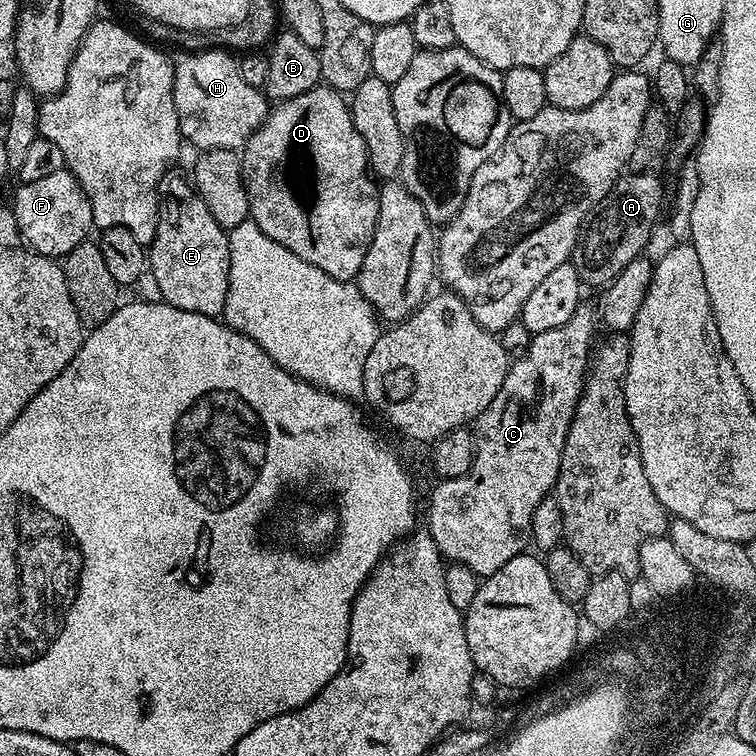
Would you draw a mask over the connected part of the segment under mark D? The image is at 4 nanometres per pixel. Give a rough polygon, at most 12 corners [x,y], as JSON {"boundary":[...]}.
{"boundary":[[279,101],[243,145],[250,219],[355,281],[380,194],[349,101]]}

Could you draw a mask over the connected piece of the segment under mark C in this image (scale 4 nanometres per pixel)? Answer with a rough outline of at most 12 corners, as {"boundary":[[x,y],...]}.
{"boundary":[[535,333],[474,421],[426,530],[493,576],[556,487],[596,336]]}

